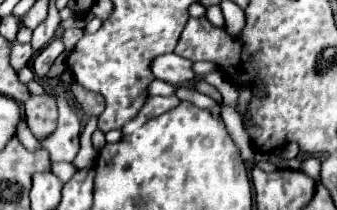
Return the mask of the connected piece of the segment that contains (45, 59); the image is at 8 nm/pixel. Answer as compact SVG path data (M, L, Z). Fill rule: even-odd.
M60 38L52 40L46 48L42 48L42 50L34 56L34 60L32 60L32 70L34 70L34 74L36 74L38 78L44 78L44 76L48 74L50 66L54 64L54 60L56 60L62 52L64 52L62 40L60 40Z

